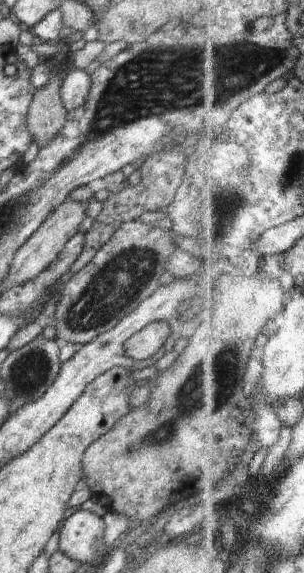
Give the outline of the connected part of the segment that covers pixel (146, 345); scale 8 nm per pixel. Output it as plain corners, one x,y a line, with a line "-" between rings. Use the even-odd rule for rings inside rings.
165,321
154,322
125,343
126,357
138,362
148,359
164,347
170,335
170,328

